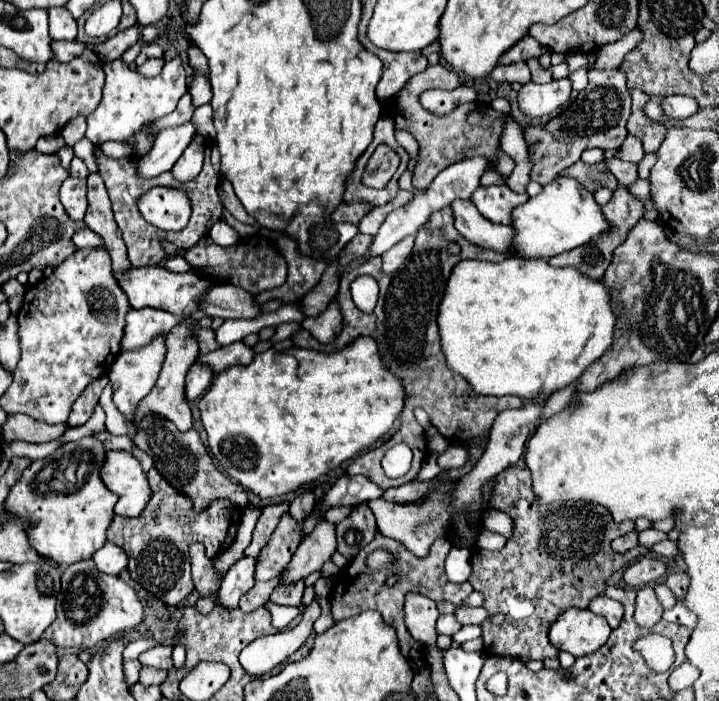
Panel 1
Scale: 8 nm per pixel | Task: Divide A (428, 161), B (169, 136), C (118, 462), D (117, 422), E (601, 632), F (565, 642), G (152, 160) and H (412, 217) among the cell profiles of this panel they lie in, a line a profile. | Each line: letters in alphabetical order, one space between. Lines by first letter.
A
B G
C
D
E F
H

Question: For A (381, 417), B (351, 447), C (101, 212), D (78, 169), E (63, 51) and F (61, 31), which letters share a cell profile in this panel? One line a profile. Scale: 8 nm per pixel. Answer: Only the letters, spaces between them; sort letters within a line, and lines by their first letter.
A B
C
D
E
F

